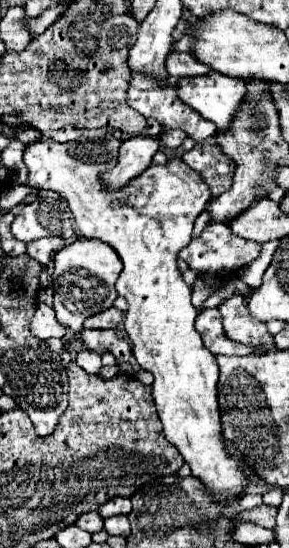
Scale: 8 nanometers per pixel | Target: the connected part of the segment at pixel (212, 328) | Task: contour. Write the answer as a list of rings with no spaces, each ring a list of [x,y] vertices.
[[[205,308],[199,312],[195,328],[199,330],[199,334],[203,336],[203,344],[207,346],[207,350],[213,350],[215,356],[227,354],[227,356],[245,356],[245,354],[263,354],[267,350],[259,348],[259,346],[247,346],[241,342],[233,342],[231,338],[227,338],[223,324],[221,324],[221,314],[217,312],[217,308]]]

